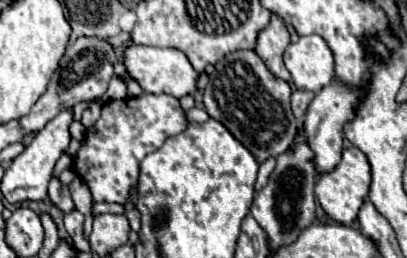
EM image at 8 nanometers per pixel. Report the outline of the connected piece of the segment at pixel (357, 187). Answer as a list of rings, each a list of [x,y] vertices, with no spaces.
[[[346,148],[342,152],[340,164],[332,172],[322,174],[316,182],[316,196],[324,212],[332,220],[346,226],[358,220],[358,212],[368,198],[368,190],[370,190],[370,164],[368,164],[368,158],[364,158],[364,154],[358,148]]]

